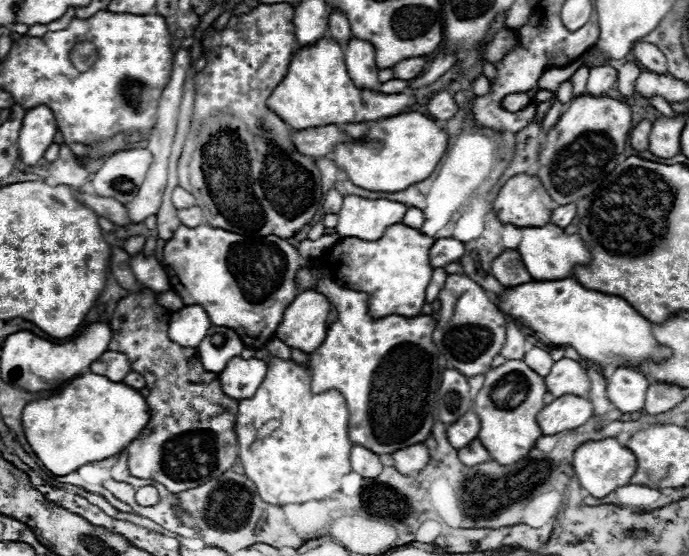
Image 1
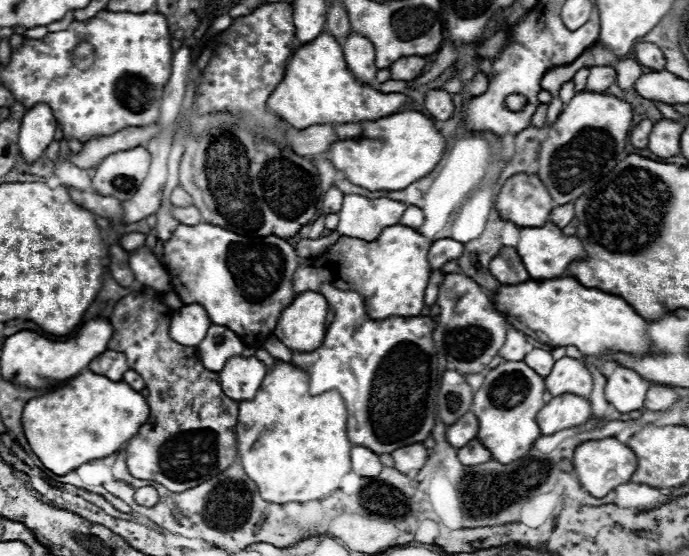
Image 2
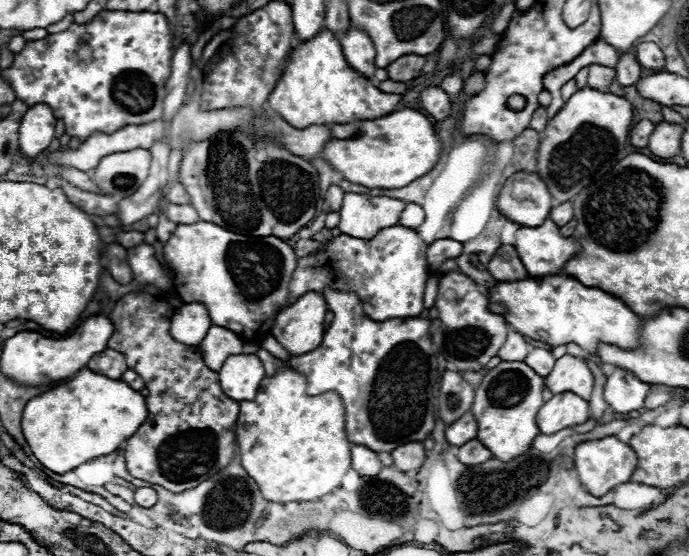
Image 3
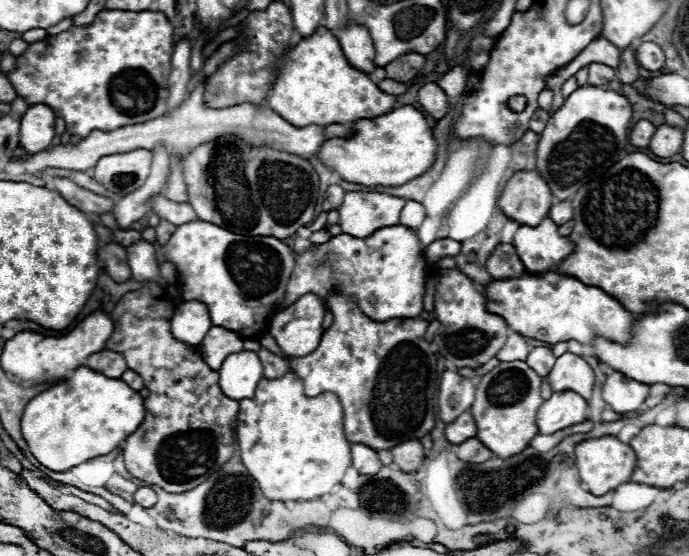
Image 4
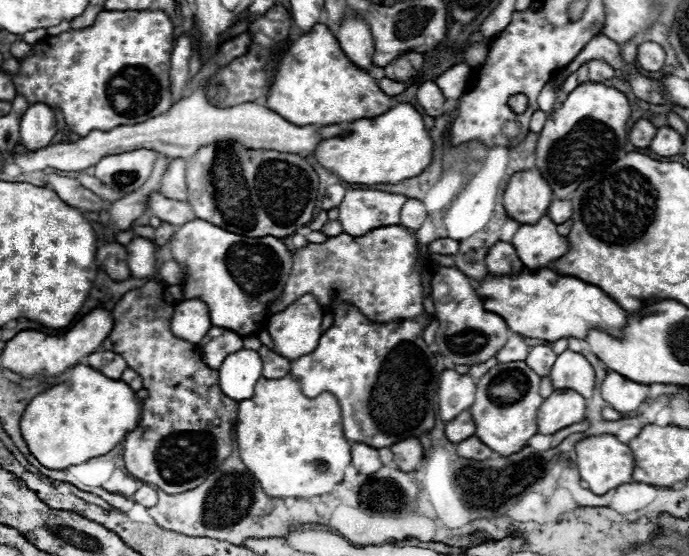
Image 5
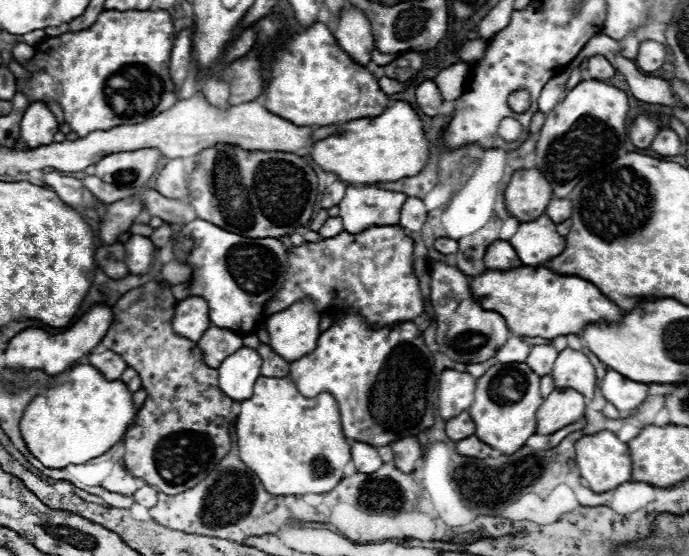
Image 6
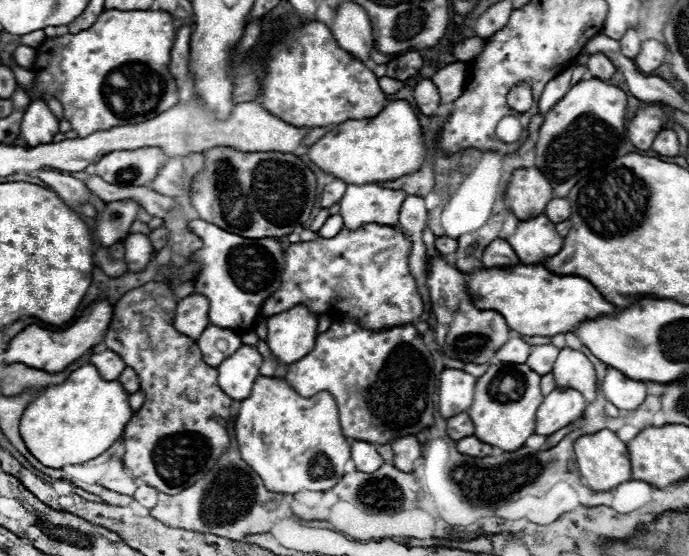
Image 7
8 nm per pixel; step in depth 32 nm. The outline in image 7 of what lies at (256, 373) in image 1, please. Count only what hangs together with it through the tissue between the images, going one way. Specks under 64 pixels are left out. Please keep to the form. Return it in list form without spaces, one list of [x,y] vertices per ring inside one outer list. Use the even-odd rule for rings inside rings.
[[[242,344],[230,358],[226,358],[218,366],[220,388],[232,400],[244,400],[252,390],[252,382],[260,374],[260,366],[262,354],[254,346]]]

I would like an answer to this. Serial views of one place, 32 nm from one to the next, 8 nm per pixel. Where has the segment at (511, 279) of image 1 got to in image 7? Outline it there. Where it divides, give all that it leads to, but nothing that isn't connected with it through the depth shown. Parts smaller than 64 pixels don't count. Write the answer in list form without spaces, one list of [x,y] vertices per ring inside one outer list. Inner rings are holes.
[[[492,240],[484,254],[482,254],[482,264],[486,268],[492,268],[492,266],[516,266],[520,264],[520,260],[516,258],[512,246],[508,246],[506,240]]]

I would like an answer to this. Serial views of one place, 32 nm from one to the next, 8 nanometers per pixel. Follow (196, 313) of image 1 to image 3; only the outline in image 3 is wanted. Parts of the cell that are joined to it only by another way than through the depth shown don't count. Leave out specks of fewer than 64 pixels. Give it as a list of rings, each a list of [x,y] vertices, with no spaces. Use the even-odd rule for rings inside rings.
[[[190,302],[174,310],[170,334],[182,344],[198,346],[204,340],[210,326],[212,322],[208,318],[206,306],[200,302]]]

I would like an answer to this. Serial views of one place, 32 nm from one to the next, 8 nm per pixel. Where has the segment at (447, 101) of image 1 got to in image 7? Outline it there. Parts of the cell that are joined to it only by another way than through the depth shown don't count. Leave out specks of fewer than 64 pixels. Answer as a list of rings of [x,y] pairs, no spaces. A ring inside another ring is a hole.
[[[424,78],[416,84],[414,88],[414,100],[416,100],[416,106],[420,108],[422,114],[426,116],[434,116],[436,108],[440,106],[440,94],[438,94],[438,88],[432,84],[432,80]]]

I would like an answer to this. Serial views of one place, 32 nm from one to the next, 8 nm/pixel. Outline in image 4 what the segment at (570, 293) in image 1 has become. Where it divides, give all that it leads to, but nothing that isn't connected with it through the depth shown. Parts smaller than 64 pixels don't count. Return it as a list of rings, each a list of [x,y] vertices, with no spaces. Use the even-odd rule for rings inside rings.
[[[524,272],[520,278],[490,280],[482,294],[488,298],[486,308],[498,316],[504,316],[506,324],[528,338],[544,340],[548,344],[578,340],[590,344],[592,336],[604,336],[614,342],[628,342],[634,314],[624,310],[624,306],[608,296],[596,286],[586,286],[578,278],[562,276],[558,272],[530,274]]]

